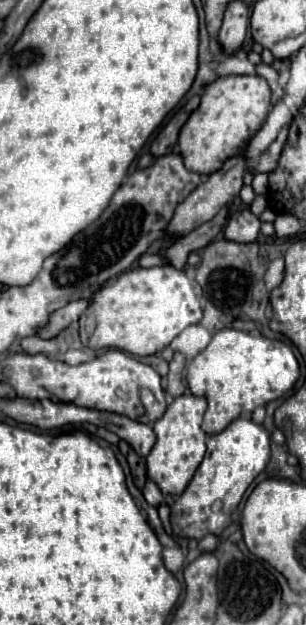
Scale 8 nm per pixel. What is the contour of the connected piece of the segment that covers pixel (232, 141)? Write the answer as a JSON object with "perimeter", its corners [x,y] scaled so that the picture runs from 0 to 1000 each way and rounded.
{"perimeter":[[[725,122],[673,138],[654,170],[621,182],[588,208],[588,246],[614,272],[647,278],[693,278],[725,259],[765,250],[830,211],[863,198],[889,160],[882,141],[856,122]]]}

